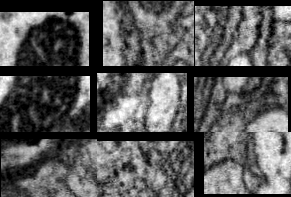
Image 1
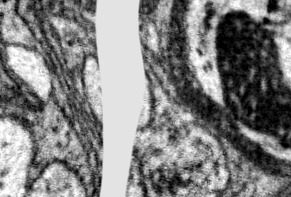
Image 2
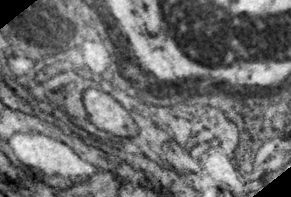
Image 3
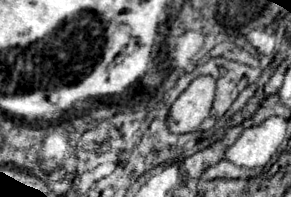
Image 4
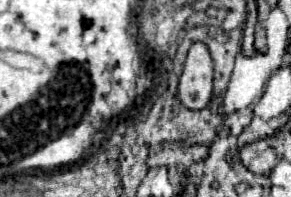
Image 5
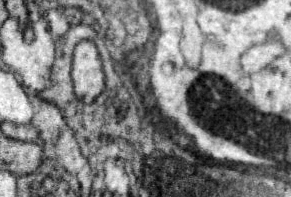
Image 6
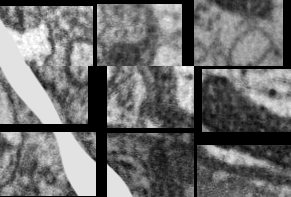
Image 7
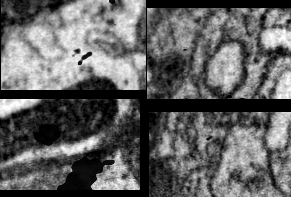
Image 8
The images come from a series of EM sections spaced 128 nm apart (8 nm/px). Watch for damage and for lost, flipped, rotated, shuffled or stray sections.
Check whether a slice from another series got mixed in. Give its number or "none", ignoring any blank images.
none

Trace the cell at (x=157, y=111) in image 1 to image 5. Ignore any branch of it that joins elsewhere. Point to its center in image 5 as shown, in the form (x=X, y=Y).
(x=195, y=86)

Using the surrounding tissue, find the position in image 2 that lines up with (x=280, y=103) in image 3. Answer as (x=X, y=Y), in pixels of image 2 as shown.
(x=267, y=188)

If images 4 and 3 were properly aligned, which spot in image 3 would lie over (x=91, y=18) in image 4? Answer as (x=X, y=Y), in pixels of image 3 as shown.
(x=181, y=8)

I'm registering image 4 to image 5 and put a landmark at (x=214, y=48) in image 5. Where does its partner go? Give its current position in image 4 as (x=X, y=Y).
(x=229, y=84)

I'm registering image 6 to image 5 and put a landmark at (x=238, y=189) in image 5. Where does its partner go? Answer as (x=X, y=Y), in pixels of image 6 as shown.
(x=52, y=189)

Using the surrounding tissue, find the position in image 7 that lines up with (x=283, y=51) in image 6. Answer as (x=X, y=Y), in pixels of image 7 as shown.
(x=278, y=49)

